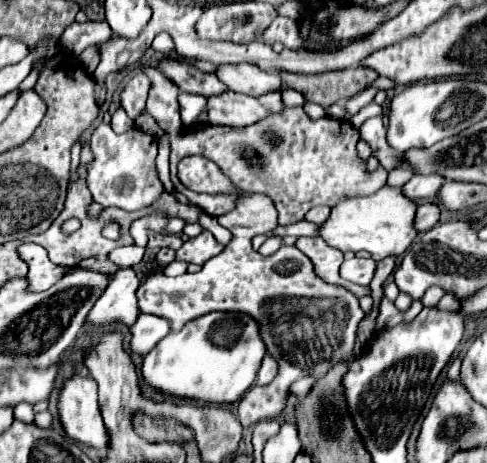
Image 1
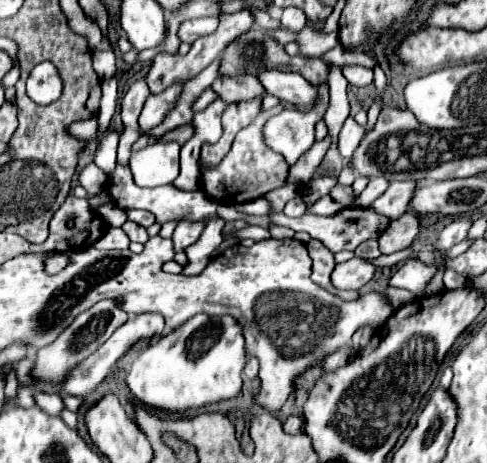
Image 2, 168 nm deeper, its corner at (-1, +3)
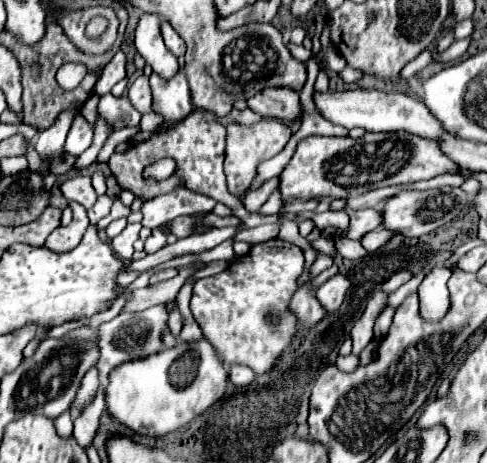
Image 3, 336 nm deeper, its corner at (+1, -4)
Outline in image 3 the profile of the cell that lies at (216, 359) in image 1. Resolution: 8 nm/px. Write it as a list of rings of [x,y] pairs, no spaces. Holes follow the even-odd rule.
[[[179,340],[173,348],[117,366],[109,374],[105,402],[109,414],[131,430],[149,436],[163,436],[203,414],[227,392],[227,386],[229,370],[223,366],[219,352],[209,340]]]

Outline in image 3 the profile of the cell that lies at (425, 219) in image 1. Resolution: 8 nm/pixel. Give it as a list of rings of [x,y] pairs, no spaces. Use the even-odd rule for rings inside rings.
[[[375,228],[371,232],[367,232],[363,238],[361,238],[361,244],[367,252],[377,252],[381,246],[385,246],[391,238],[395,236],[395,232],[387,230],[387,228]]]

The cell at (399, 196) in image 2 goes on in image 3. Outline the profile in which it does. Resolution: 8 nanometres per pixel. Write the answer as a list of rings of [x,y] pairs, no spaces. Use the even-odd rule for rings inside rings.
[[[367,208],[367,210],[345,210],[351,218],[349,228],[343,232],[343,236],[359,240],[363,234],[369,230],[381,226],[381,210],[377,208]]]

